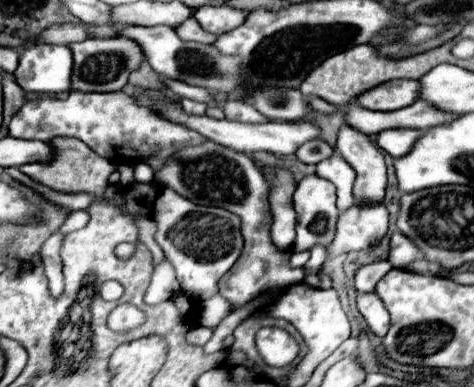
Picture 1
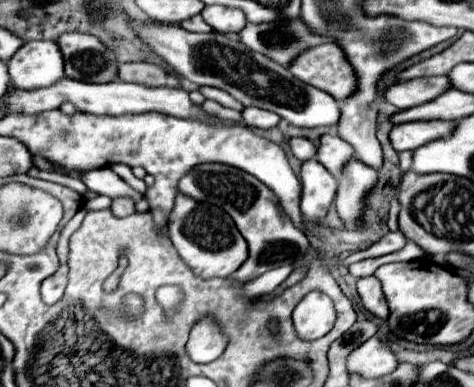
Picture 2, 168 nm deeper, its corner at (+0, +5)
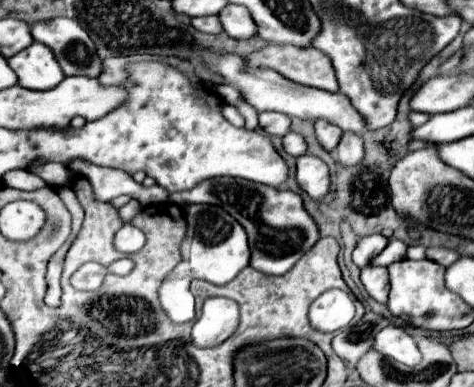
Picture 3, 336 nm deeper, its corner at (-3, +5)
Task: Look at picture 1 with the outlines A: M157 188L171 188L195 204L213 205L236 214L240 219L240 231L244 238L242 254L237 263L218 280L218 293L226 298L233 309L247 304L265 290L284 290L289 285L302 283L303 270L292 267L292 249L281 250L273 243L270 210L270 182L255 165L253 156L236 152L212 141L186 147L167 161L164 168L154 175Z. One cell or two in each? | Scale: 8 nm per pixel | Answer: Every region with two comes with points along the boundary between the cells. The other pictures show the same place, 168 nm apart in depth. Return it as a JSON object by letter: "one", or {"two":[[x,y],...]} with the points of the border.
{"A":"one"}

